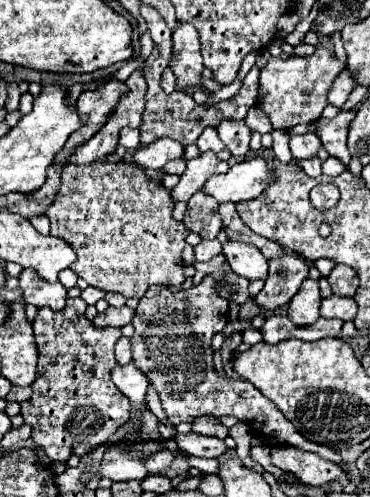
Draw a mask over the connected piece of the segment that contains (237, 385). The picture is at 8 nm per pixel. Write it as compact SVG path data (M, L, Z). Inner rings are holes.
M205 276L199 284L187 288L187 290L169 290L165 286L153 286L145 296L141 298L133 328L135 334L131 336L131 352L133 352L133 364L149 378L153 388L157 390L161 398L161 406L169 418L171 424L179 422L193 422L199 416L211 414L211 416L235 416L237 420L243 420L251 424L255 434L273 434L275 444L289 444L297 446L309 452L319 454L325 460L341 464L341 456L325 448L325 444L315 444L305 440L281 412L277 412L275 404L267 400L253 384L247 380L233 380L233 378L221 378L213 370L213 350L211 350L211 338L213 334L221 332L227 324L227 308L229 300L219 296L217 284L213 276ZM153 330L163 330L165 336L147 336Z

